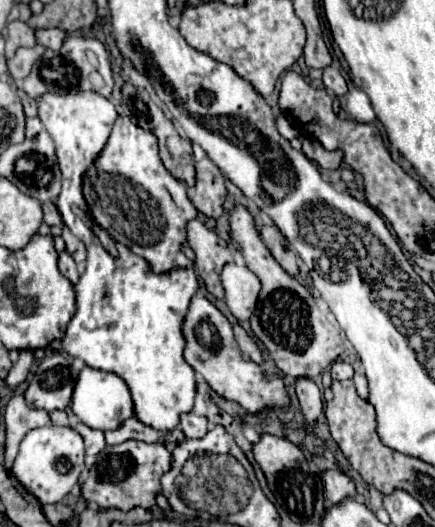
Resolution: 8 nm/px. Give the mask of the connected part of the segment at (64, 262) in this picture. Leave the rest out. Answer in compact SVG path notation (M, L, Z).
M62 252L60 254L60 260L58 260L58 268L60 268L60 272L72 282L72 284L76 284L78 282L78 272L76 272L76 262L72 260L72 256L68 254L68 252Z

